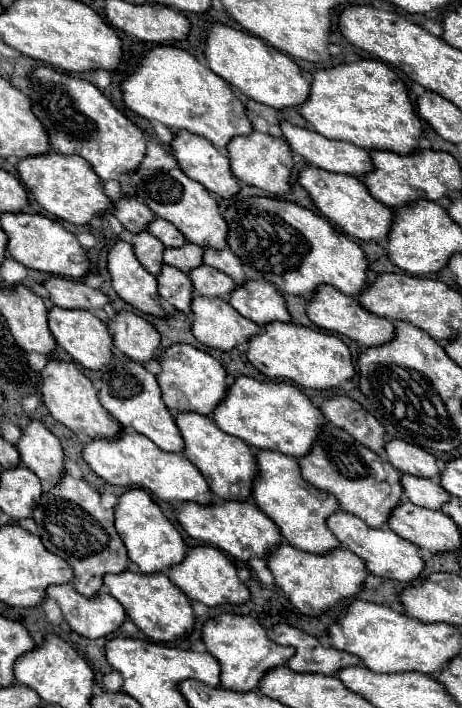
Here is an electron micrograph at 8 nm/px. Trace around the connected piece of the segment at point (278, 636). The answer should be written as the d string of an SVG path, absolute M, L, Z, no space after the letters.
M275 624L269 630L269 638L275 644L293 646L295 654L287 660L287 668L295 672L311 672L311 674L335 674L345 666L357 666L361 660L349 652L335 650L331 646L321 644L317 638L289 626L289 624Z

